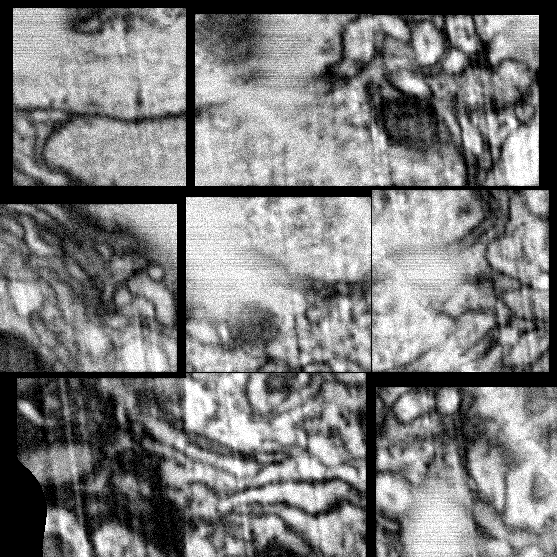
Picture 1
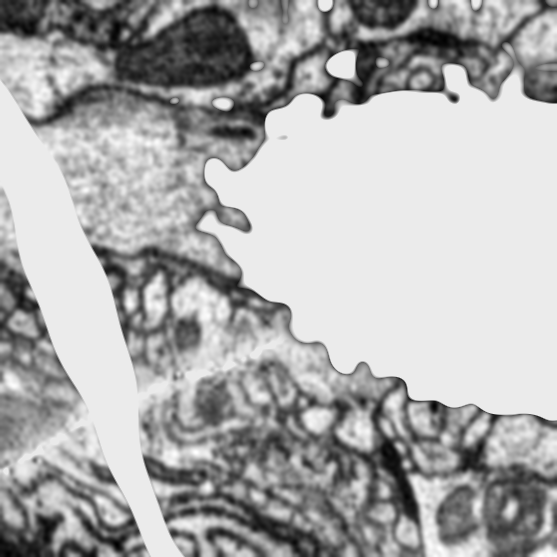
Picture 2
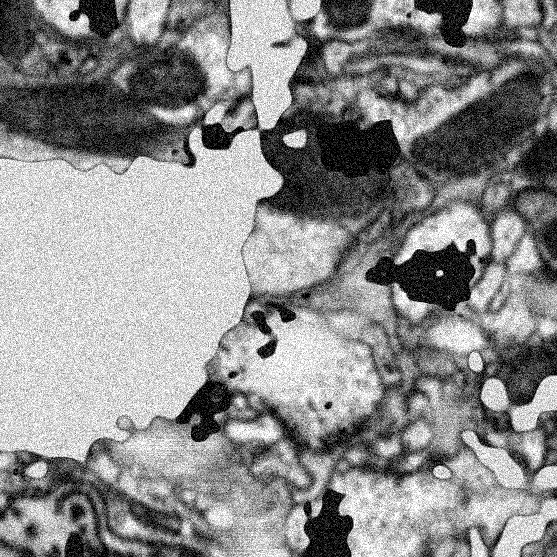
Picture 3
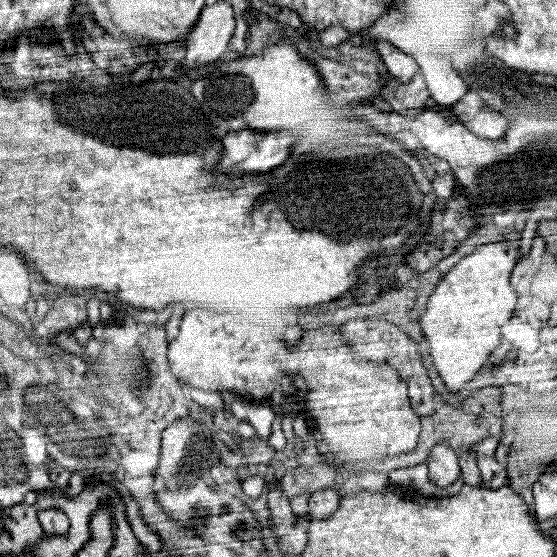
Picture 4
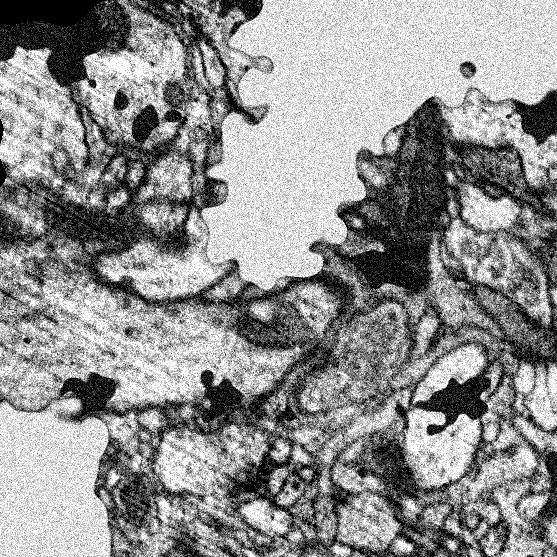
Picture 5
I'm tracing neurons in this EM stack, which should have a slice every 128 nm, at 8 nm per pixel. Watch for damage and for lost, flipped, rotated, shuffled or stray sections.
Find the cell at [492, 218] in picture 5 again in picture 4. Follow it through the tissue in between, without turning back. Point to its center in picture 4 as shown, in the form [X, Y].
[482, 122]

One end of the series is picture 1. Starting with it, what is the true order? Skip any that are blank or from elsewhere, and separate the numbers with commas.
1, 2, 3, 4, 5

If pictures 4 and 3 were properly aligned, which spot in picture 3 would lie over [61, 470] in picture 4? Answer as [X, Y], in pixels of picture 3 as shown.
[32, 487]

